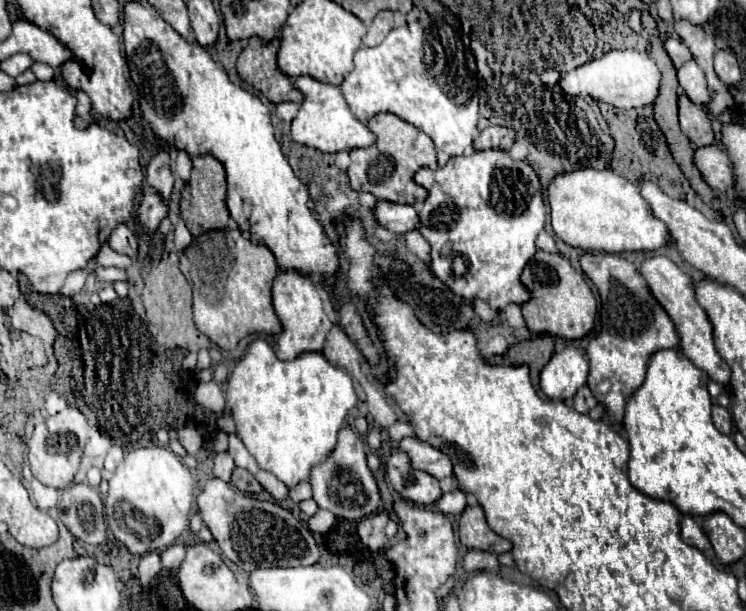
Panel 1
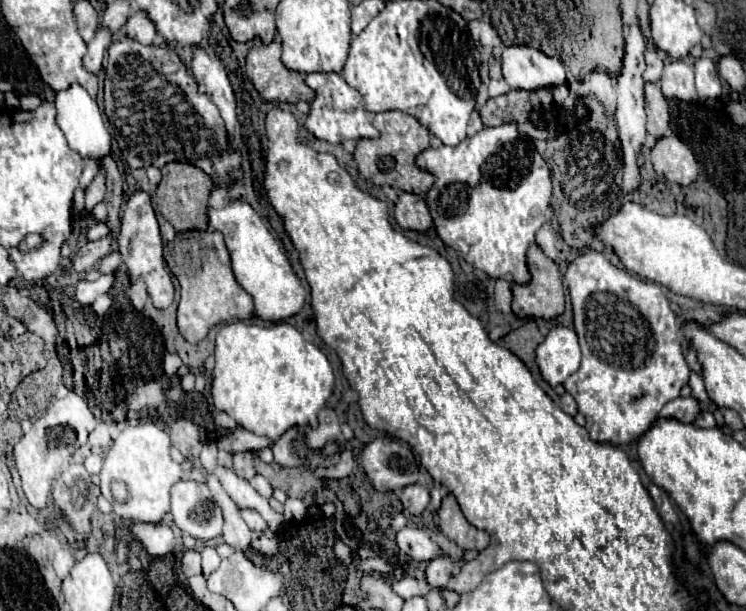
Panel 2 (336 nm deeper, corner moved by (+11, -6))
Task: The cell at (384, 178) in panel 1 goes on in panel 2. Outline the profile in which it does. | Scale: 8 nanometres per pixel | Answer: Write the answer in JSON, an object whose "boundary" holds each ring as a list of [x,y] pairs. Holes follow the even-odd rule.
{"boundary":[[[399,110],[375,114],[373,126],[381,132],[381,136],[377,140],[359,140],[353,152],[359,174],[375,186],[391,186],[395,190],[413,194],[421,194],[421,178],[423,178],[423,194],[425,194],[433,186],[435,178],[425,170],[421,172],[415,166],[415,158],[417,154],[429,148],[429,130],[421,126],[413,116]]]}

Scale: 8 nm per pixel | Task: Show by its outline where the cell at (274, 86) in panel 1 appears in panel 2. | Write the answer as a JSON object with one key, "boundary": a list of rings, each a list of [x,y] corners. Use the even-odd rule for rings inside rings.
{"boundary":[[[253,40],[245,72],[265,102],[295,104],[299,100],[309,100],[311,96],[301,74],[287,70],[281,64],[281,42],[263,44],[261,40]]]}

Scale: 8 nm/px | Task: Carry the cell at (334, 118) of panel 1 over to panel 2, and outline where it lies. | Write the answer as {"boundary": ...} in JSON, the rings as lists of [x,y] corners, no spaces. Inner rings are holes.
{"boundary":[[[307,74],[305,84],[315,90],[315,98],[309,102],[311,110],[305,118],[305,128],[309,134],[329,144],[341,144],[345,140],[361,138],[379,138],[379,132],[367,118],[369,114],[361,106],[361,96],[353,88],[349,88],[339,74]]]}

